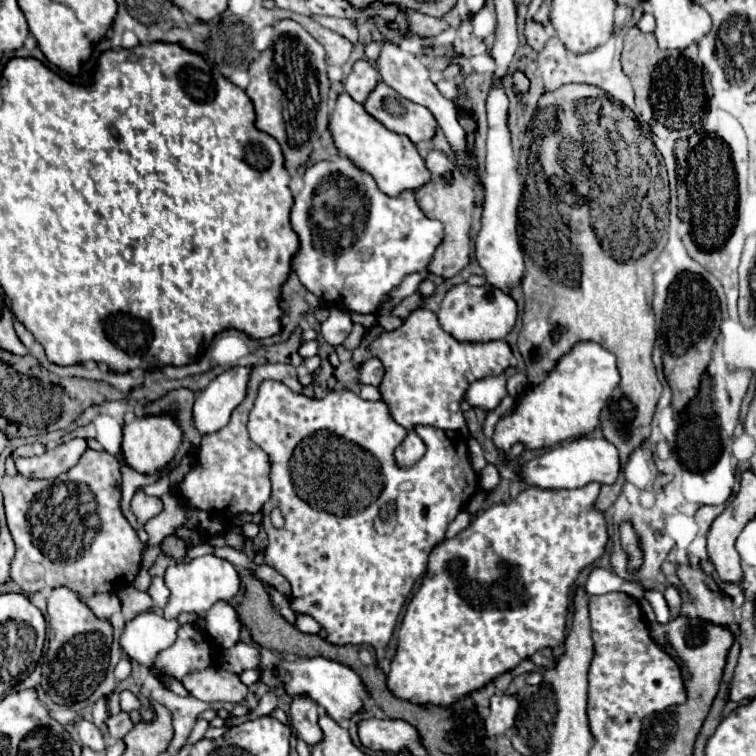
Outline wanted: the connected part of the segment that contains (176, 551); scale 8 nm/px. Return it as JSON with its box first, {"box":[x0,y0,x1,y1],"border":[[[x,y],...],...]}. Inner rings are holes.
{"box":[161,536,187,560],"border":[[[167,536],[167,538],[161,542],[161,552],[167,554],[167,556],[171,556],[171,558],[175,558],[175,560],[181,560],[181,558],[185,556],[187,548],[185,548],[183,540],[179,540],[179,538],[175,538],[175,536]]]}

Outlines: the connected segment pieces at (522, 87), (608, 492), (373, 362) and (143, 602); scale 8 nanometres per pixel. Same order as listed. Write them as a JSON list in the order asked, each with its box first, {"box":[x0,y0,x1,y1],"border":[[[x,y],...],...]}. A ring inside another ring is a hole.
[{"box":[513,70,529,94],"border":[[[515,70],[513,72],[513,92],[515,94],[523,94],[529,90],[529,76],[523,70]]]},{"box":[595,474,625,512],"border":[[[621,474],[615,484],[611,484],[611,486],[601,486],[599,498],[597,498],[597,502],[595,502],[597,510],[603,510],[603,512],[605,512],[609,506],[613,506],[613,502],[617,500],[617,496],[619,496],[619,492],[621,492],[621,488],[623,488],[623,482],[625,482],[625,478],[623,478],[623,474]]]},{"box":[361,358,383,386],"border":[[[371,358],[361,364],[361,384],[373,384],[377,386],[383,380],[383,364],[379,358]]]},{"box":[117,588,153,620],"border":[[[125,588],[117,594],[121,598],[121,608],[123,608],[123,616],[125,620],[131,620],[135,614],[151,610],[153,608],[153,600],[149,594],[145,592],[137,592],[135,588]]]}]

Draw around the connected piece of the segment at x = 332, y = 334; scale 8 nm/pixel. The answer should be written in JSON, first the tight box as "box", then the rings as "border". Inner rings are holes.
{"box":[321,308,353,346],"border":[[[333,308],[329,318],[321,322],[321,334],[331,346],[341,344],[349,336],[351,328],[353,328],[353,322],[349,318],[349,310],[345,308]]]}

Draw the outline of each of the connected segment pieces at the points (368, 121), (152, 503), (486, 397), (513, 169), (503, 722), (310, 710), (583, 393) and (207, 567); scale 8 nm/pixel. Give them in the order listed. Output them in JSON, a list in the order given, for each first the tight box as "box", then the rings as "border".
[{"box":[329,94,429,196],"border":[[[341,94],[337,98],[329,120],[329,132],[333,134],[335,148],[343,156],[347,156],[359,170],[371,174],[379,190],[389,196],[397,196],[401,190],[417,190],[429,180],[429,172],[415,144],[407,136],[387,130],[377,118],[373,118],[365,110],[363,104],[355,102],[349,94]]]},{"box":[129,490,161,526],"border":[[[137,490],[131,498],[131,504],[129,504],[131,512],[135,514],[137,522],[141,526],[147,524],[147,520],[155,518],[159,512],[161,512],[161,500],[155,498],[155,496],[147,496],[143,490]]]},{"box":[465,374,507,412],"border":[[[501,374],[501,376],[489,376],[473,382],[465,392],[465,402],[485,412],[493,412],[505,396],[507,396],[505,376]]]},{"box":[475,90,523,292],"border":[[[501,90],[489,92],[487,98],[487,160],[485,160],[485,176],[483,176],[483,216],[481,216],[481,230],[475,238],[475,258],[485,270],[485,278],[489,284],[511,292],[517,280],[523,278],[523,250],[517,238],[517,204],[521,196],[521,180],[517,174],[517,162],[513,158],[509,130],[507,130],[507,106],[509,100]]]},{"box":[485,692,519,736],"border":[[[497,692],[491,698],[491,716],[485,720],[487,734],[499,736],[507,732],[517,720],[517,712],[519,712],[519,698],[515,694]]]},{"box":[291,696,323,746],"border":[[[295,696],[291,702],[291,726],[297,730],[299,738],[303,738],[309,746],[323,738],[323,732],[317,724],[319,704],[315,704],[309,696]]]},{"box":[491,340,619,452],"border":[[[591,340],[577,342],[555,362],[541,384],[523,390],[511,414],[499,418],[495,424],[495,434],[491,440],[497,450],[507,452],[517,442],[521,442],[525,450],[541,450],[553,448],[569,438],[587,436],[599,426],[601,410],[617,384],[619,370],[615,354]]]},{"box":[165,554,241,618],"border":[[[205,554],[199,556],[187,564],[175,564],[165,572],[165,584],[171,590],[171,598],[169,604],[165,606],[165,618],[177,618],[181,612],[195,612],[195,614],[203,614],[207,612],[207,608],[211,608],[217,600],[231,600],[239,588],[241,588],[241,574],[237,572],[237,568],[225,560],[219,558],[215,554]]]}]

